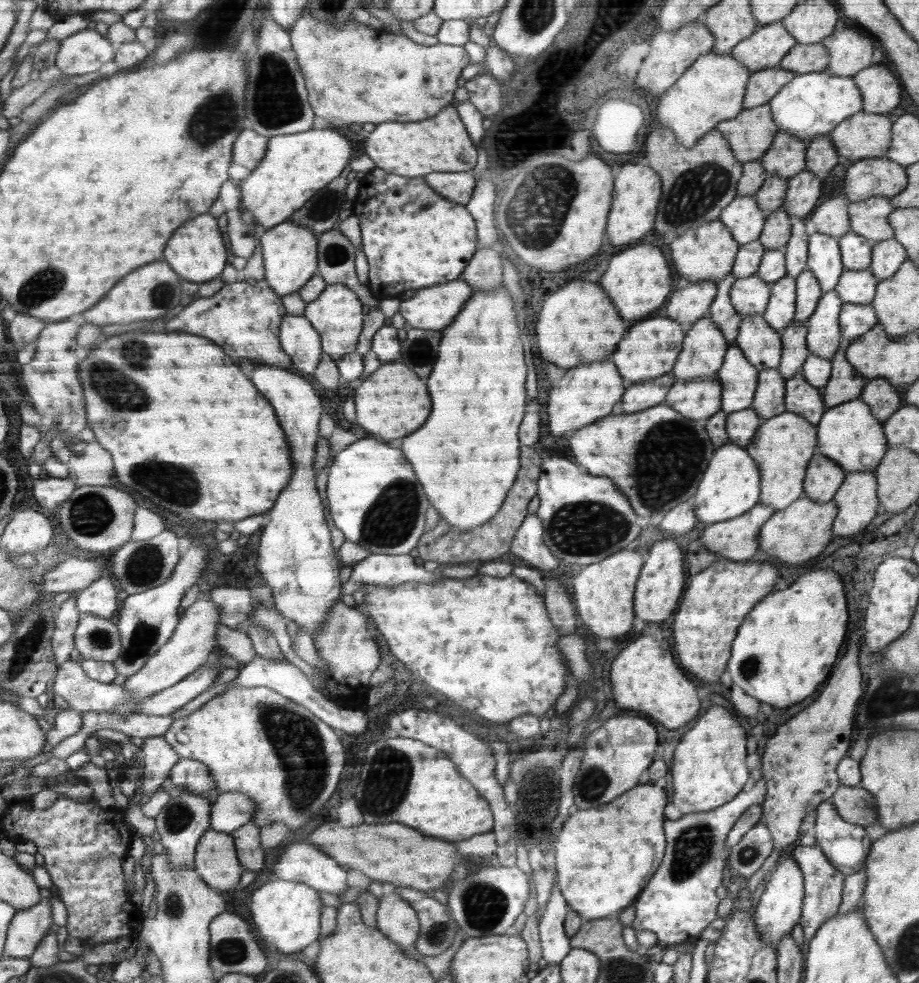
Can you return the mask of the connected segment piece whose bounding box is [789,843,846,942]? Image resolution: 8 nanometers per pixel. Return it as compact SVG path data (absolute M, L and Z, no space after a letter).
M796 844L790 850L791 857L804 873L805 898L801 915L801 923L805 925L805 942L810 942L826 920L831 919L841 908L844 895L845 873L832 864L829 857L815 844L802 846Z

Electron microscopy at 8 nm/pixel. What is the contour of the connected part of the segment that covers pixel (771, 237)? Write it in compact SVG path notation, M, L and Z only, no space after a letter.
M781 206L766 216L764 231L759 238L765 250L776 250L787 246L792 236L789 215Z

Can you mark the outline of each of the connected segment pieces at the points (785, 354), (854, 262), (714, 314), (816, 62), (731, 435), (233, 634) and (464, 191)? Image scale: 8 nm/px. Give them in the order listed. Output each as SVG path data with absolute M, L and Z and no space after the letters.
M794 319L781 335L781 361L778 367L780 374L788 380L804 365L810 352L807 347L807 325Z
M849 231L839 240L845 270L864 270L870 266L873 244L866 237Z
M731 271L730 275L725 276L724 279L717 283L717 296L713 300L708 314L714 324L717 324L717 327L724 332L725 339L730 347L736 345L739 326L743 319L743 316L737 313L729 296L731 286L736 282L736 279Z
M821 42L816 44L797 43L797 46L778 65L780 68L793 70L798 76L825 70L830 60L828 48Z
M752 406L728 414L726 432L729 442L745 448L753 442L754 435L760 430L762 422L764 422L764 419L758 416L757 412L754 412Z
M220 625L216 632L218 650L232 658L234 664L250 662L255 654L253 644L243 629Z
M431 172L423 177L438 194L462 205L469 203L477 188L477 182L469 172Z

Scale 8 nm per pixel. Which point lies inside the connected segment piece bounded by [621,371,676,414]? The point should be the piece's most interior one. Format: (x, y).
(639, 396)

